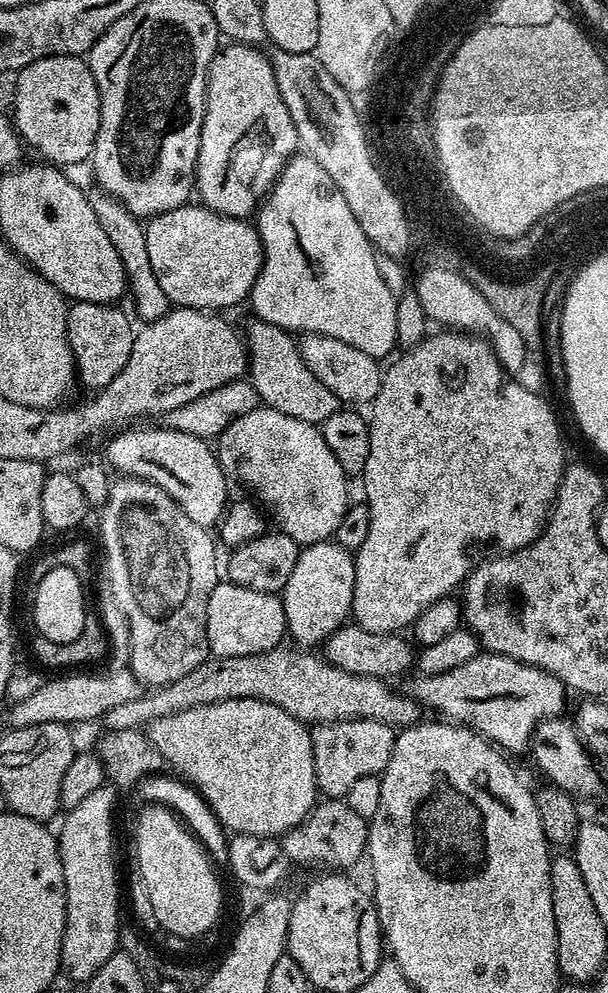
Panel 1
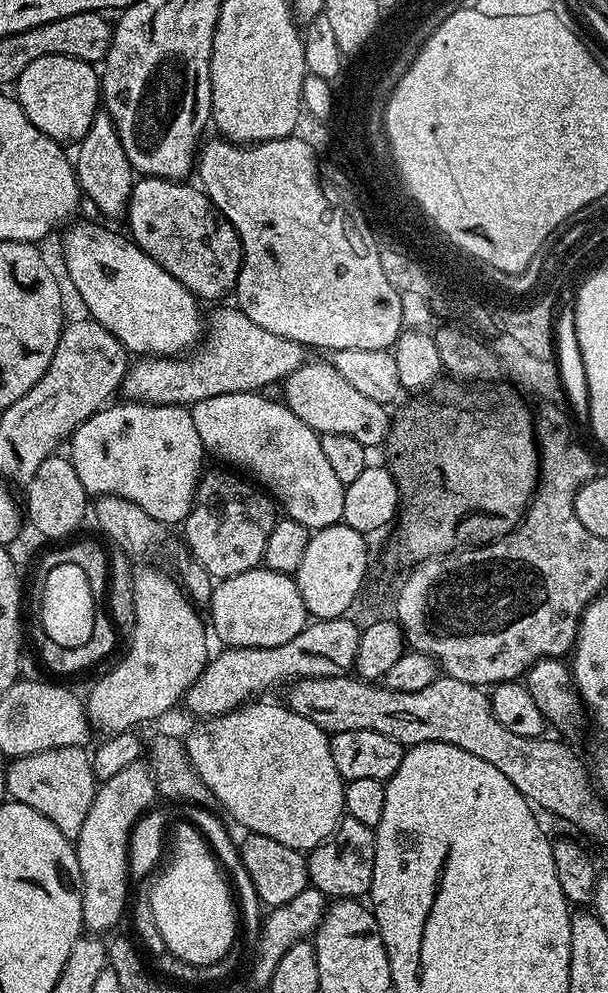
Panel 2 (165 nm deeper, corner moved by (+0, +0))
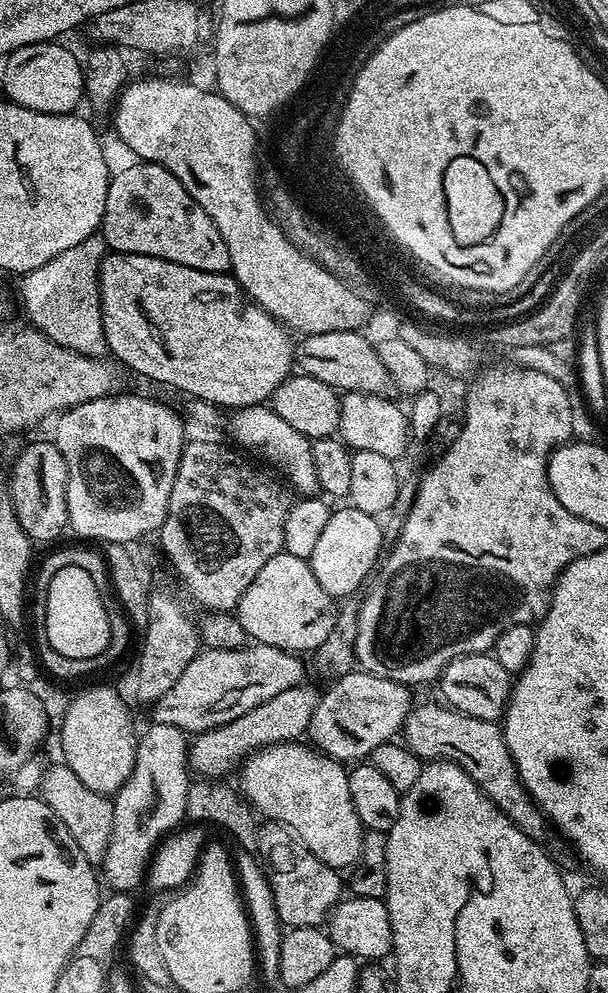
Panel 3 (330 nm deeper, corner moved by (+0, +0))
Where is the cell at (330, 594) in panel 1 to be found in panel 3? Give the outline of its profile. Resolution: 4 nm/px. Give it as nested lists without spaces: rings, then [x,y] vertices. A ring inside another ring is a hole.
[[[351,506],[337,507],[333,511],[330,522],[326,522],[318,537],[310,561],[314,578],[318,578],[318,586],[322,586],[326,594],[333,598],[348,598],[356,594],[360,587],[365,587],[364,579],[373,575],[381,559],[380,547],[384,544],[384,532],[380,529],[380,522],[377,517]]]

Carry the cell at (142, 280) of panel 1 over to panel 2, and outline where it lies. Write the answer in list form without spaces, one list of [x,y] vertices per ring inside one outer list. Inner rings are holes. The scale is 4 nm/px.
[[[97,111],[94,122],[90,122],[90,130],[86,130],[86,134],[78,141],[75,148],[74,167],[81,193],[87,200],[94,202],[94,206],[98,206],[101,217],[123,217],[128,211],[134,173],[126,158],[126,150],[122,150],[122,140],[118,138],[118,130],[107,112]]]

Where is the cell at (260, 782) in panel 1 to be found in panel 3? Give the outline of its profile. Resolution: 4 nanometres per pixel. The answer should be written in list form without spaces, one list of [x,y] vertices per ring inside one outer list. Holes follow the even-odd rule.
[[[289,742],[258,749],[243,761],[239,772],[238,788],[249,805],[261,817],[264,815],[269,821],[291,828],[308,847],[310,854],[322,858],[322,862],[337,870],[345,870],[344,868],[348,867],[351,869],[361,859],[366,829],[354,810],[354,802],[350,802],[349,769],[341,761],[325,756],[307,743]]]

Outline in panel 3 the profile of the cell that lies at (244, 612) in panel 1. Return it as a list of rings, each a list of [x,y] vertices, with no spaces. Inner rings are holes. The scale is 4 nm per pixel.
[[[281,550],[258,570],[258,578],[246,586],[234,615],[255,643],[274,646],[283,652],[311,654],[334,630],[337,611],[337,601],[318,586],[311,563]]]

